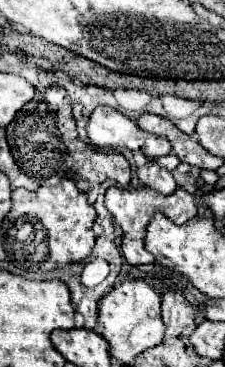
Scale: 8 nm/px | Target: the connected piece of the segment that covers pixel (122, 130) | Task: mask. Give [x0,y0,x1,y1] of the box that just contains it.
[86,107,172,159]

